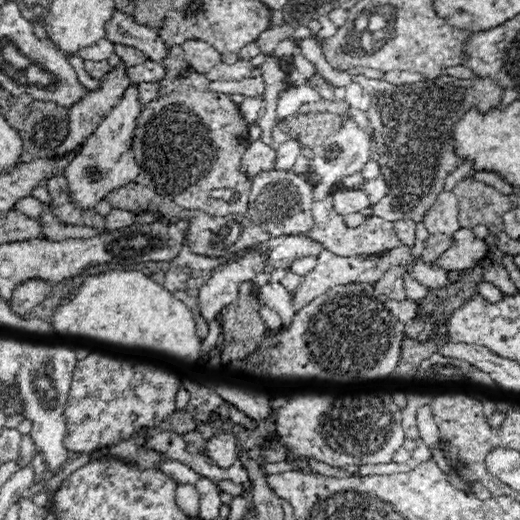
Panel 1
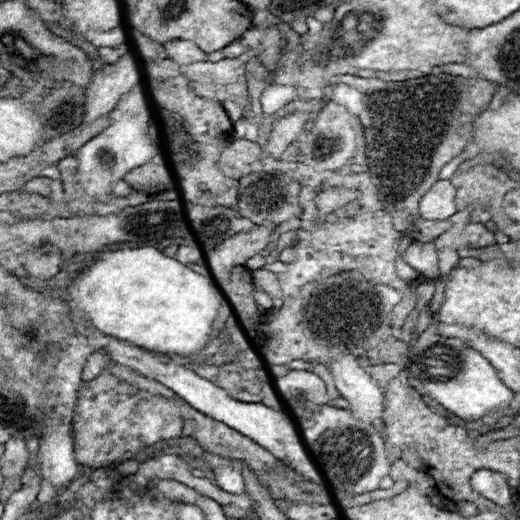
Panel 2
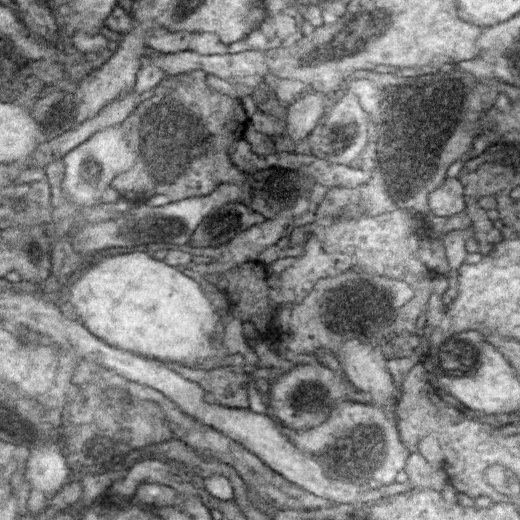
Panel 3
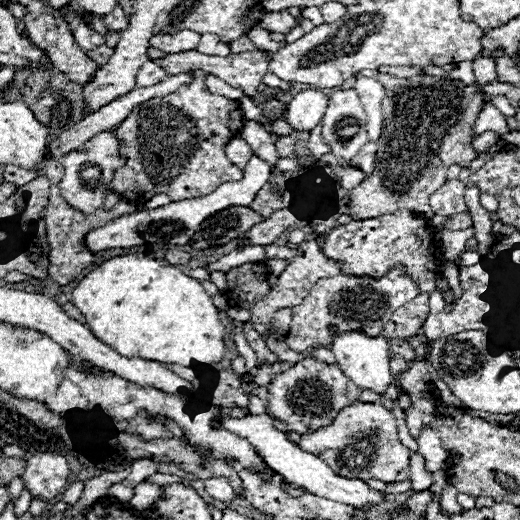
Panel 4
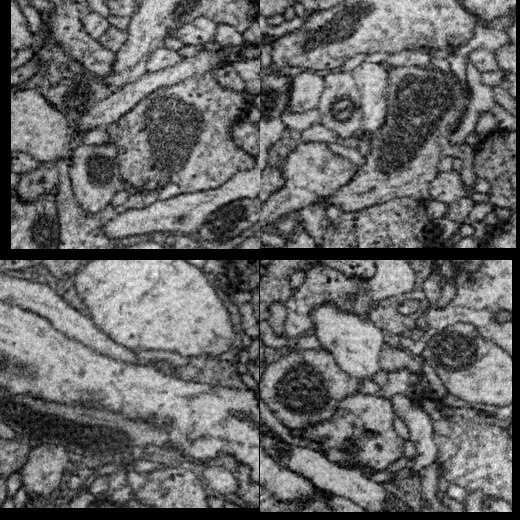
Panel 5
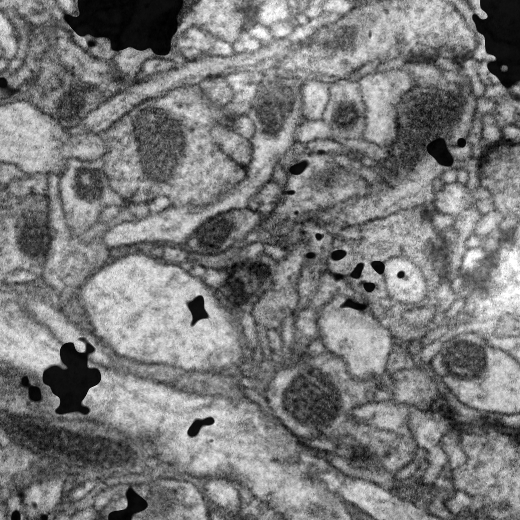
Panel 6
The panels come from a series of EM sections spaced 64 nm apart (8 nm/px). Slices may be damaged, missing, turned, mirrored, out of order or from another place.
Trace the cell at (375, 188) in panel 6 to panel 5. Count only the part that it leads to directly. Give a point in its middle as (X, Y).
(424, 106)

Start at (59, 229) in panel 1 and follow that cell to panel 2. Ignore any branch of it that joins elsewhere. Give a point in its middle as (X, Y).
(58, 206)

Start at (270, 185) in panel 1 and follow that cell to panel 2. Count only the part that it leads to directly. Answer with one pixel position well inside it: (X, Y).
(267, 198)

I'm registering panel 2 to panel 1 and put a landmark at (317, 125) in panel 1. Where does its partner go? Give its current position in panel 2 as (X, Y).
(303, 123)

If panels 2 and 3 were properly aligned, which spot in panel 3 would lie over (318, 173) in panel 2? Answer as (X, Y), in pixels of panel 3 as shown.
(332, 167)

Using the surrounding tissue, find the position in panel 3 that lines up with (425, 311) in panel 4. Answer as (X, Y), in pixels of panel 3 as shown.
(425, 311)

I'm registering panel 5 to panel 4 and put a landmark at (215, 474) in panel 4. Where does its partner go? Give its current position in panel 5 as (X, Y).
(213, 461)

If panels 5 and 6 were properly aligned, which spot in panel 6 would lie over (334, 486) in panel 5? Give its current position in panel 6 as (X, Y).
(343, 494)

